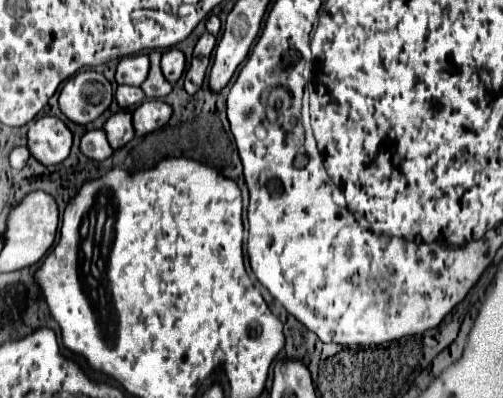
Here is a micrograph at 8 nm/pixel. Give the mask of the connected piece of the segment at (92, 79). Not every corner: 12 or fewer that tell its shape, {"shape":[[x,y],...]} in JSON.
{"shape":[[95,70],[65,82],[59,108],[87,124],[113,100],[111,82]]}

